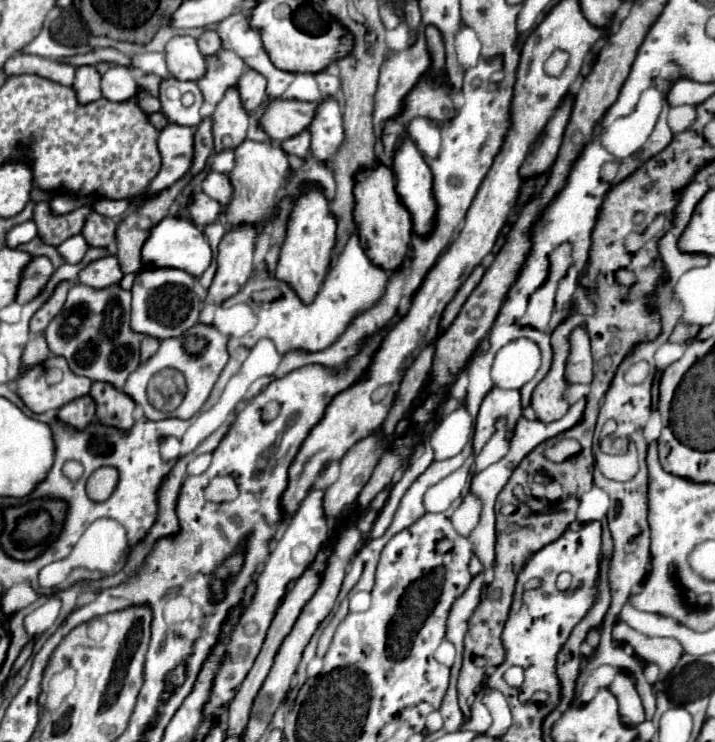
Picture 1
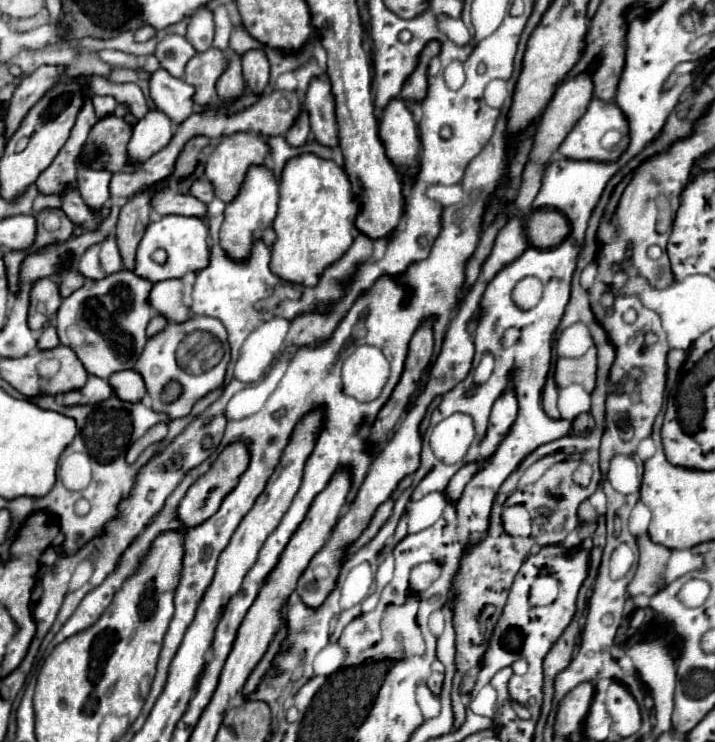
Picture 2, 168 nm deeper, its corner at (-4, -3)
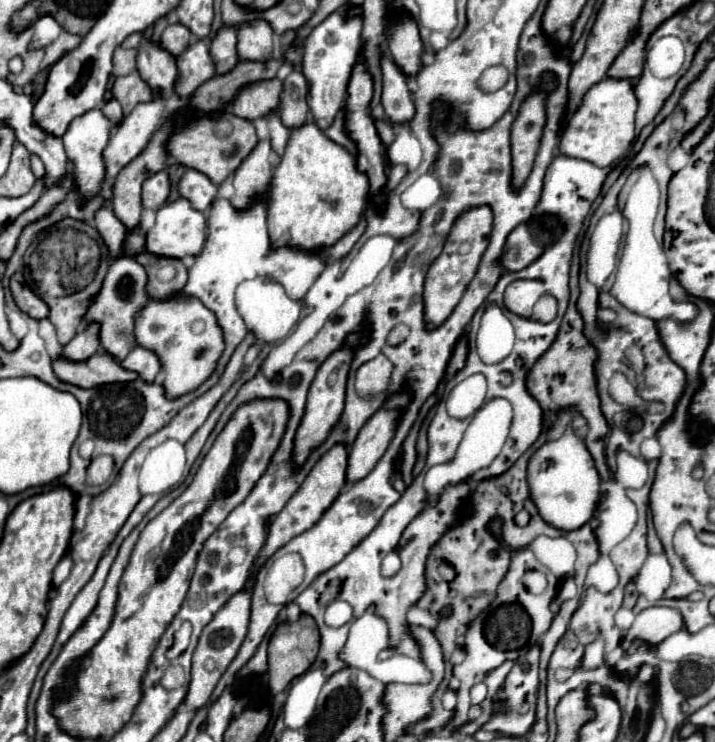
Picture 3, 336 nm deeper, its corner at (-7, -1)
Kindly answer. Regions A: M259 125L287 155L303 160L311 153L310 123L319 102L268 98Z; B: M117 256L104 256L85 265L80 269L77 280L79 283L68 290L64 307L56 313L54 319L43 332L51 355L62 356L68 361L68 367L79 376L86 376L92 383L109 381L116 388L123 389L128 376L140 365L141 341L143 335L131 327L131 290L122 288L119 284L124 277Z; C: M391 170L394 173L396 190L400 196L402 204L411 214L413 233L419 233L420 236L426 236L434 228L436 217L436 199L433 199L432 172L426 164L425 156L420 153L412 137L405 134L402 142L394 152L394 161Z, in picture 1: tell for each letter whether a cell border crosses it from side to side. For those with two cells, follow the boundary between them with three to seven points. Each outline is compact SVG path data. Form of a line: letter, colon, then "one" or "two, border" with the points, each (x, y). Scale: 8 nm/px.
A: two, border (308, 129), (304, 128), (279, 143)
B: two, border (79, 283), (86, 283), (96, 288), (106, 287), (111, 283), (118, 283)
C: one

